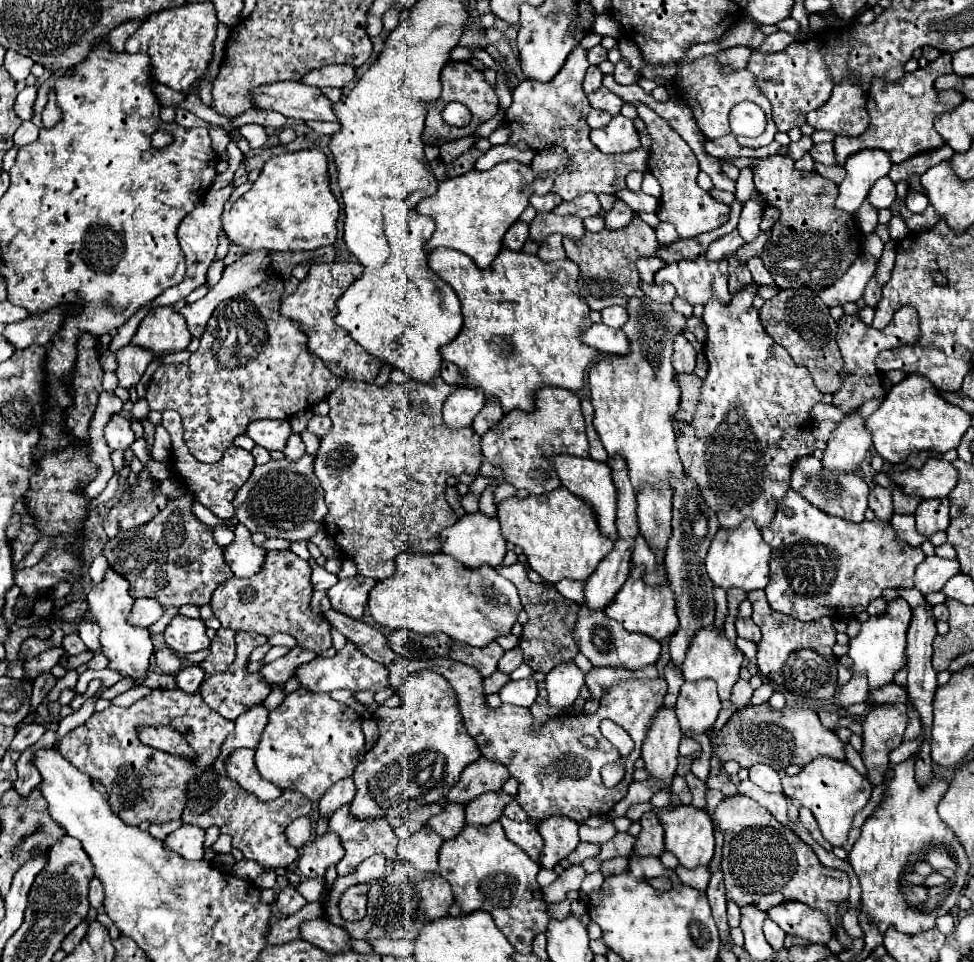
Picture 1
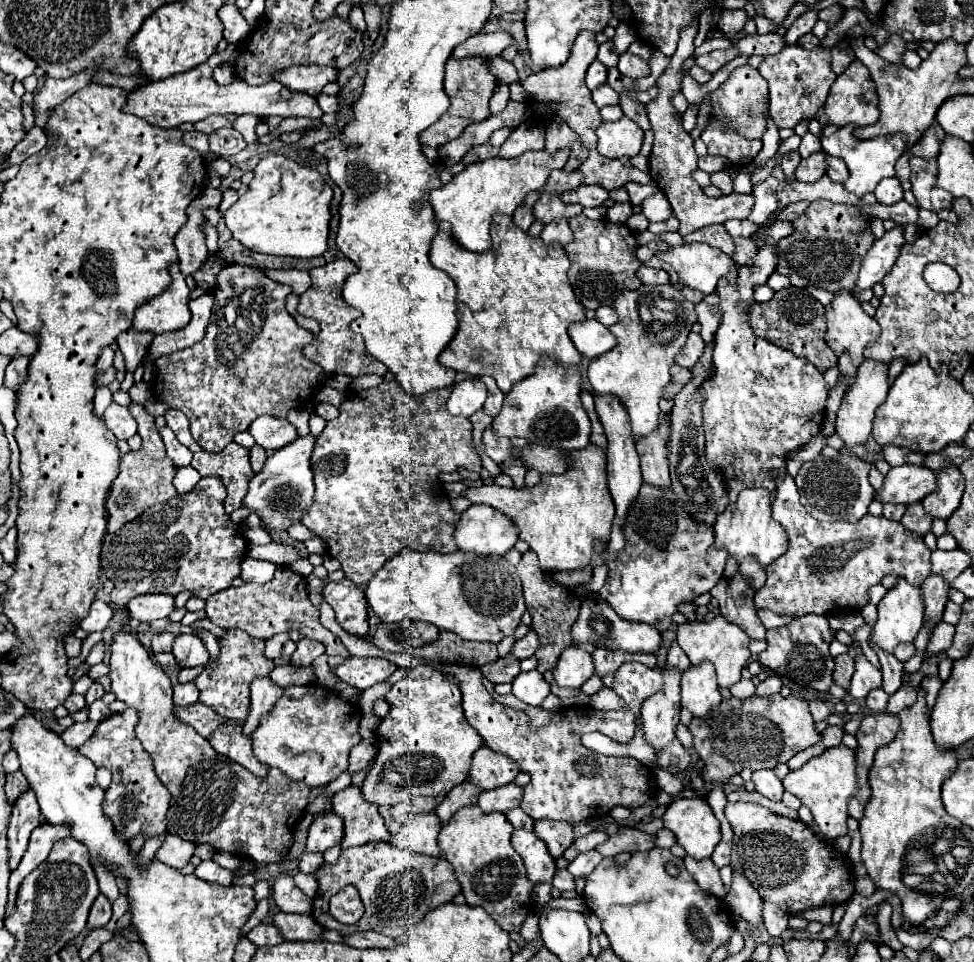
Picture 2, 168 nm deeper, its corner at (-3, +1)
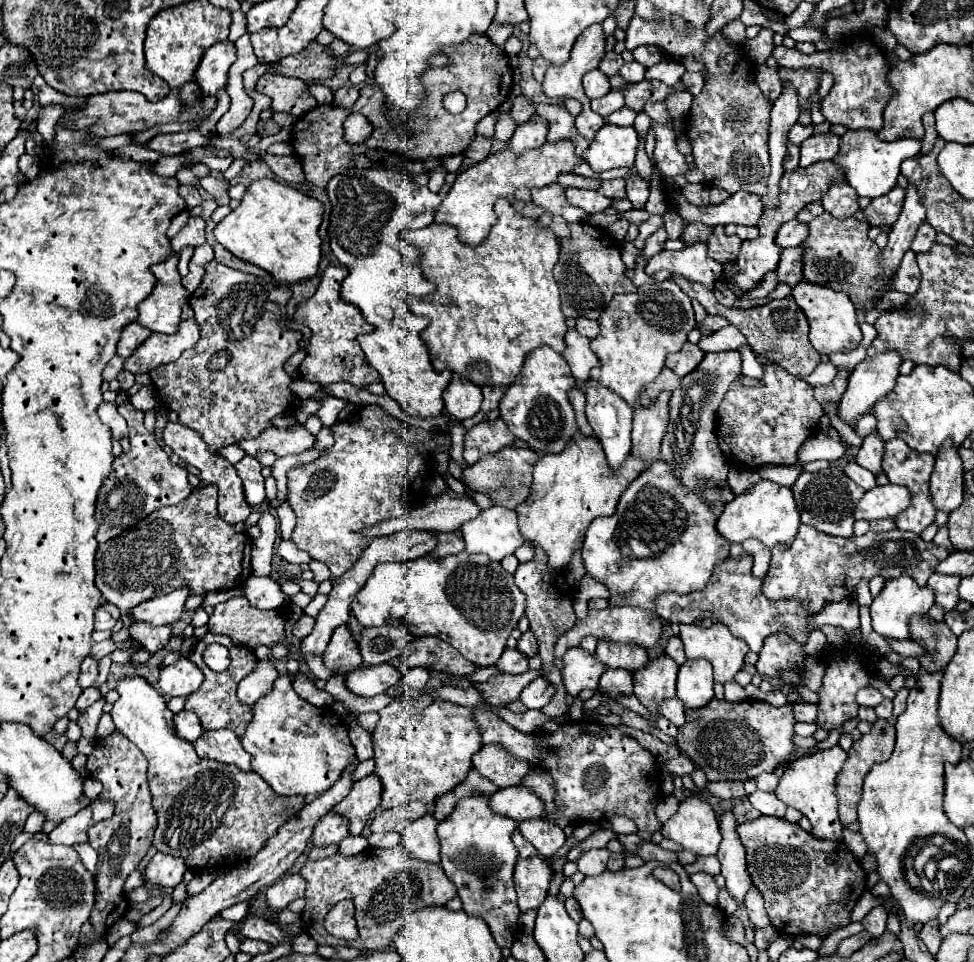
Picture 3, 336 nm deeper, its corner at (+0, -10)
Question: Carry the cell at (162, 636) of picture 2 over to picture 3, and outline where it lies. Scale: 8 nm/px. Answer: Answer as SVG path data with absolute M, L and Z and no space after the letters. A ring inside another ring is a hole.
M134 623L130 627L132 639L136 639L150 655L154 655L160 649L168 647L170 641L170 627L148 627L146 623Z

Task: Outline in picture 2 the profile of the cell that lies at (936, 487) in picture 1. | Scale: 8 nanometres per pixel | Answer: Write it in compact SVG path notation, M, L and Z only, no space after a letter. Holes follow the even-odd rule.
M897 466L891 468L883 480L883 488L875 492L873 500L881 504L913 504L923 500L929 492L935 490L935 472L919 466Z

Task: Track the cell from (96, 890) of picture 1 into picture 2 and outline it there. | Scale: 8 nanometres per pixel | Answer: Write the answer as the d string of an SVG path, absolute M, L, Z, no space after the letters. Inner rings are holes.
M99 894L99 898L93 902L89 918L87 918L87 930L95 930L95 928L105 928L111 920L111 904L109 900Z

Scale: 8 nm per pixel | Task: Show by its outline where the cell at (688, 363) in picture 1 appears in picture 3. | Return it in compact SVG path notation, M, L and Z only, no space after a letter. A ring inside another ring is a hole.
M684 343L684 347L682 347L678 353L668 355L666 367L672 369L678 377L684 377L684 375L688 375L690 371L694 371L694 367L702 361L702 357L704 357L704 351L702 351L698 345Z

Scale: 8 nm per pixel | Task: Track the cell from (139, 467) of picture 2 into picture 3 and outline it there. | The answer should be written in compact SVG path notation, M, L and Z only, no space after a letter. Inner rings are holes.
M124 401L118 407L118 413L128 421L130 451L114 459L114 471L100 489L96 501L96 521L100 523L100 531L96 533L98 543L106 543L118 537L122 531L142 521L148 513L164 505L176 505L192 493L192 485L188 483L188 471L178 465L172 465L170 457L156 443L154 433L144 427L144 413L138 411L130 401Z

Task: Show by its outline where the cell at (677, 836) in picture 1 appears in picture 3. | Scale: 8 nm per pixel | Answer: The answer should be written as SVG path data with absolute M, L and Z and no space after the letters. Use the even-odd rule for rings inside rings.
M698 797L680 803L678 811L662 825L662 835L680 843L682 849L692 851L698 857L716 855L722 841L712 807Z

